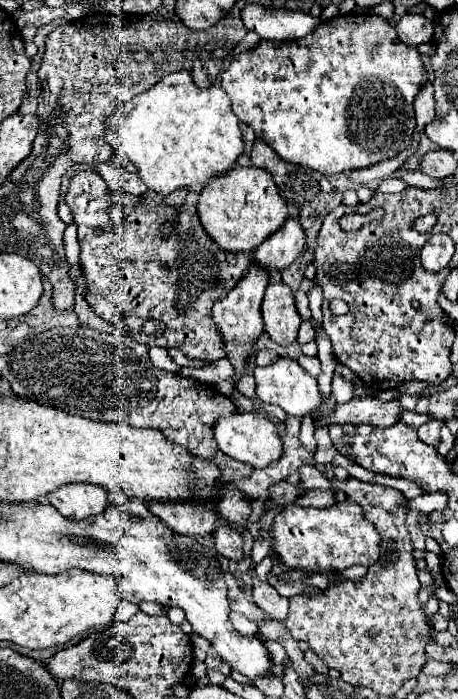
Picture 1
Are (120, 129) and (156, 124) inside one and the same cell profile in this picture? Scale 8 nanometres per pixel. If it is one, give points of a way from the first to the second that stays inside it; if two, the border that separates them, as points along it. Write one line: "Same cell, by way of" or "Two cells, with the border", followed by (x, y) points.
Same cell, by way of (138, 129)

